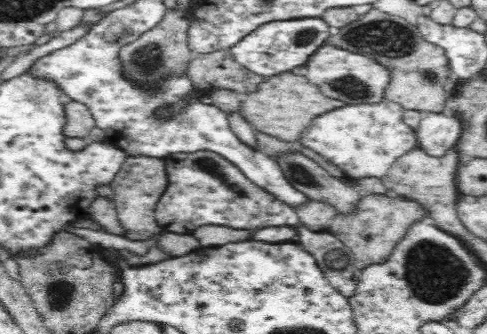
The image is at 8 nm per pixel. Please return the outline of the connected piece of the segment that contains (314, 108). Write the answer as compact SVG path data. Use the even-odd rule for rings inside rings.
M279 73L260 83L259 91L247 93L242 97L240 109L243 117L257 131L269 133L283 141L301 142L303 133L311 128L318 117L345 107L347 102L340 98L331 98L324 94L317 85L311 85L307 77L297 77L293 73Z

